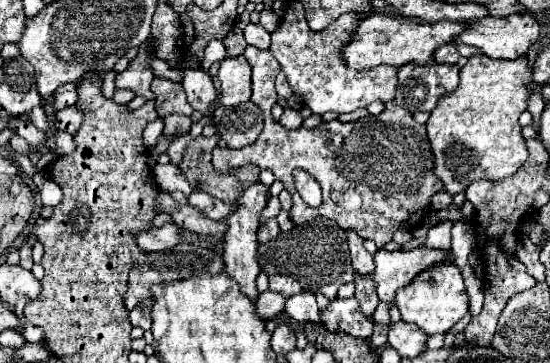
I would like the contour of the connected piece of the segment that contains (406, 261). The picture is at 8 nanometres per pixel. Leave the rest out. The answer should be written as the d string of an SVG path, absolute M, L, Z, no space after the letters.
M418 247L412 251L392 251L392 253L378 249L374 255L376 269L374 273L370 273L370 277L376 285L380 301L392 303L394 293L400 287L408 285L420 271L428 269L438 261L448 261L448 259L452 261L452 253L438 249Z

